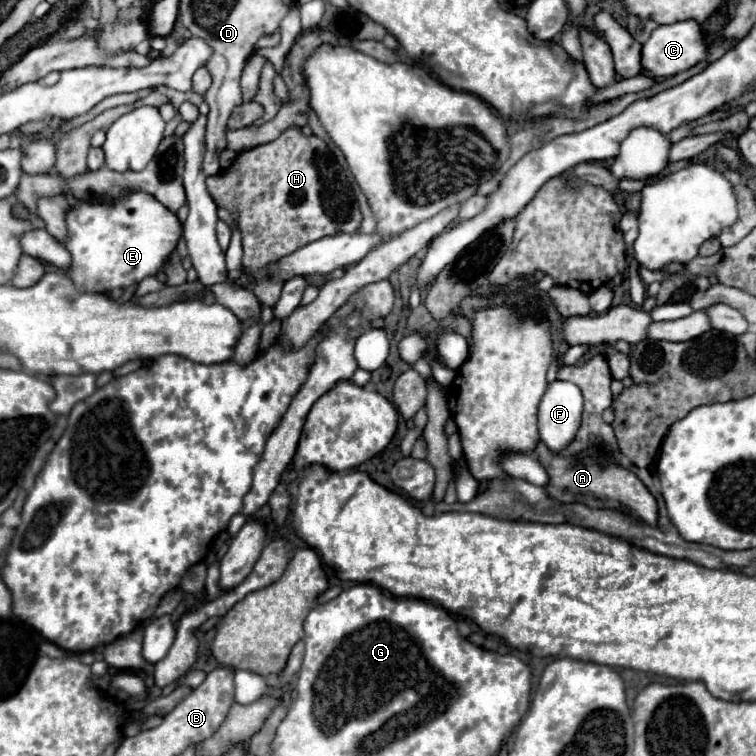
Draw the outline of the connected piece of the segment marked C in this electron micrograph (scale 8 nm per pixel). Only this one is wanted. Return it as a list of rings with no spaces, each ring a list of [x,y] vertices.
[[[687,19],[687,21],[679,21],[673,25],[659,25],[649,41],[643,45],[643,69],[659,79],[659,77],[669,77],[675,75],[679,71],[685,71],[693,65],[697,65],[699,61],[705,61],[709,57],[709,49],[705,45],[705,37],[703,37],[703,29],[697,21]]]

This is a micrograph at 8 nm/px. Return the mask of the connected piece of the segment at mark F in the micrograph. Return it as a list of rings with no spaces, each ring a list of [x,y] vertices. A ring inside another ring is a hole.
[[[555,379],[547,385],[539,403],[539,437],[551,447],[561,451],[569,445],[581,425],[583,395],[577,385]]]

